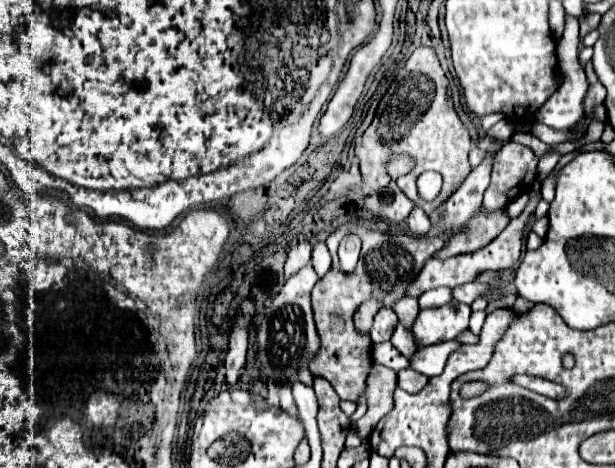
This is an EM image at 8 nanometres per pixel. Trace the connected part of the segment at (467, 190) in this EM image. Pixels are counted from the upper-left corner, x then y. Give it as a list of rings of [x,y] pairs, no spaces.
[[[491,143],[487,147],[487,157],[479,163],[479,167],[475,167],[467,179],[463,181],[463,185],[459,187],[459,191],[447,201],[445,205],[445,213],[443,213],[443,223],[439,225],[439,229],[455,233],[459,231],[467,219],[473,217],[473,213],[479,209],[481,201],[483,201],[483,191],[489,185],[489,175],[493,169],[493,157],[499,153],[499,149],[503,147],[503,143]]]

